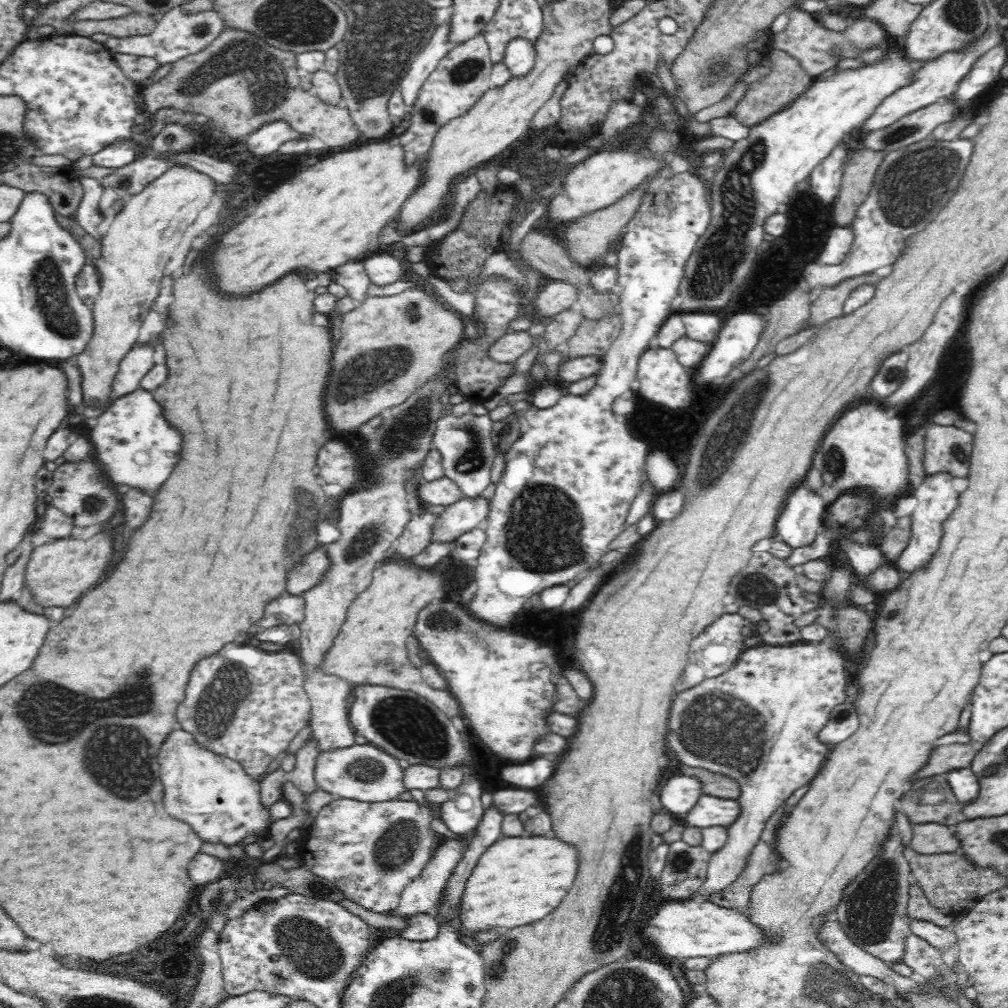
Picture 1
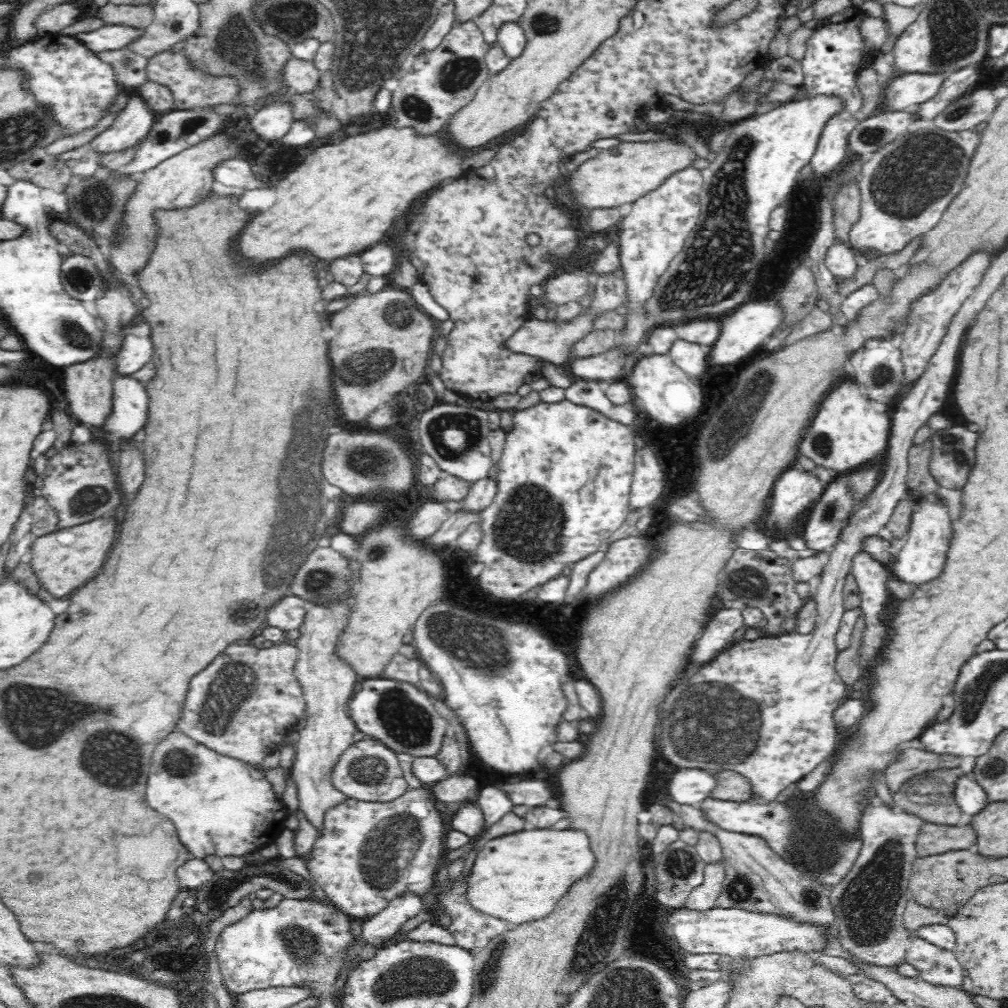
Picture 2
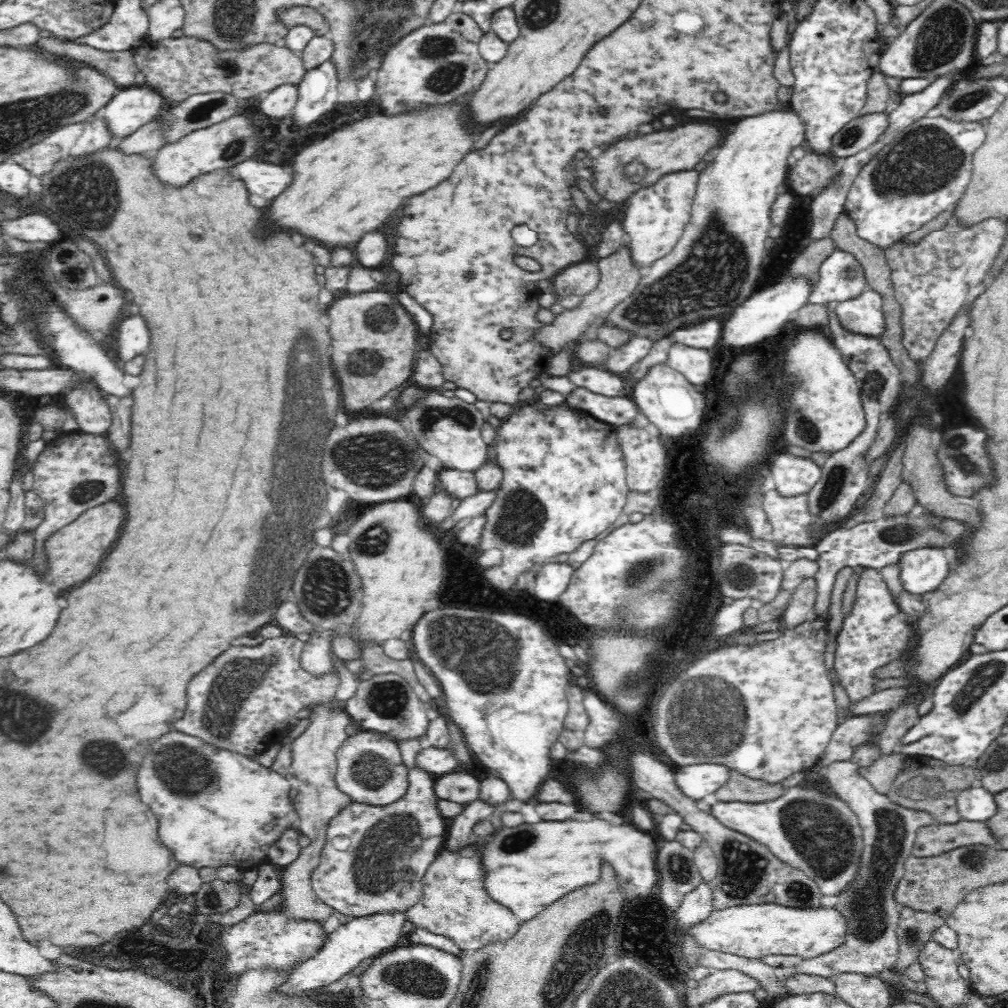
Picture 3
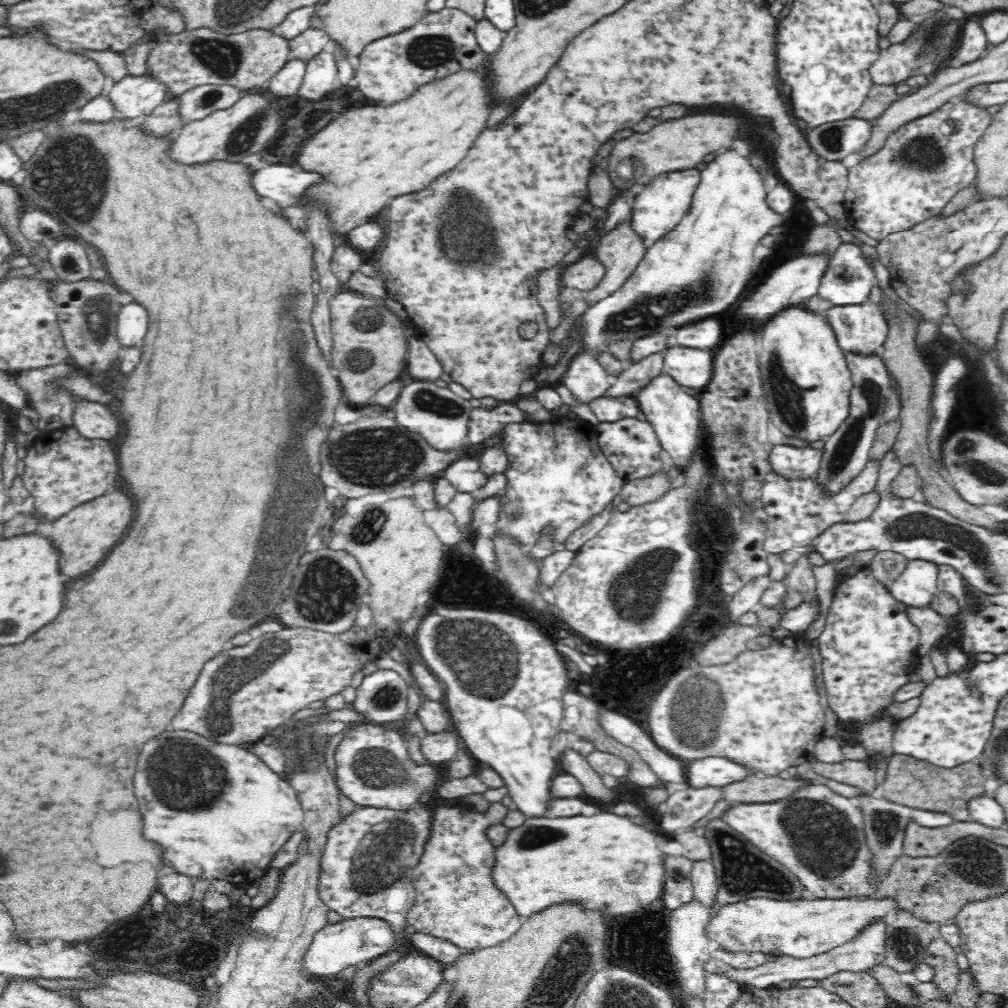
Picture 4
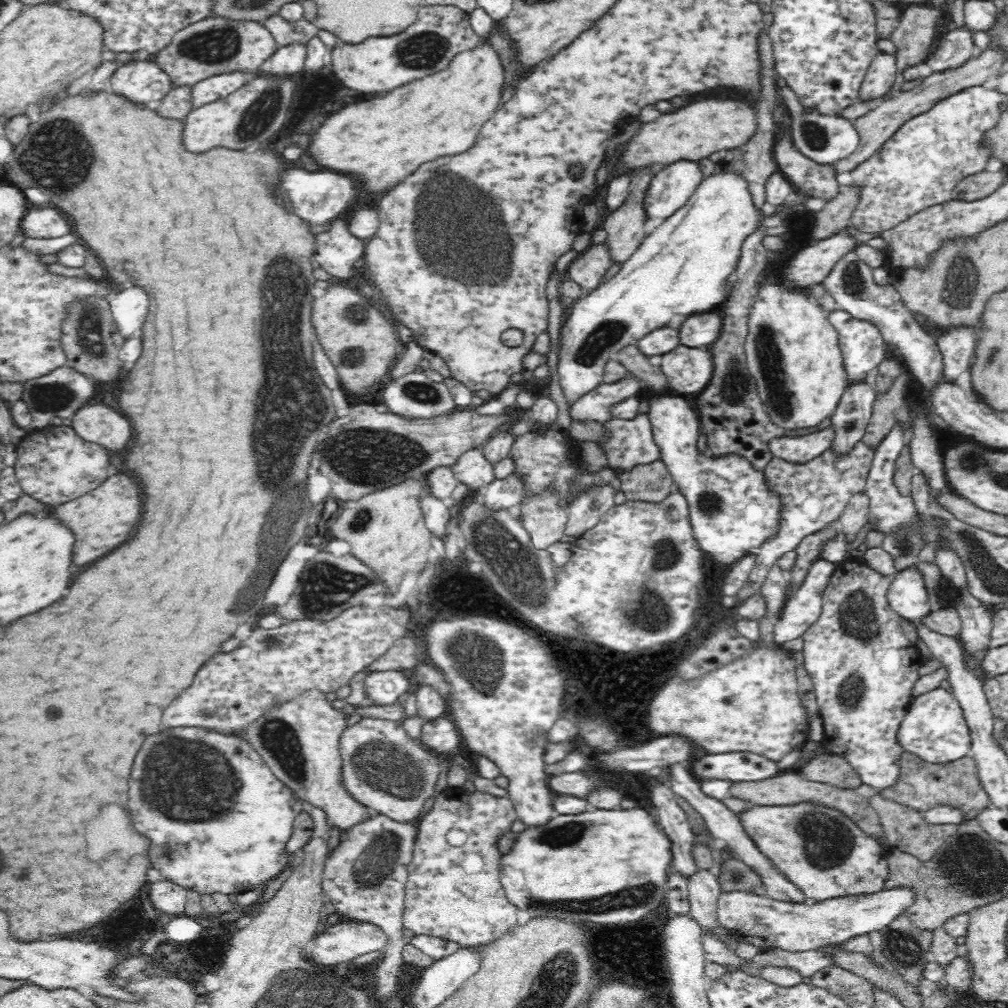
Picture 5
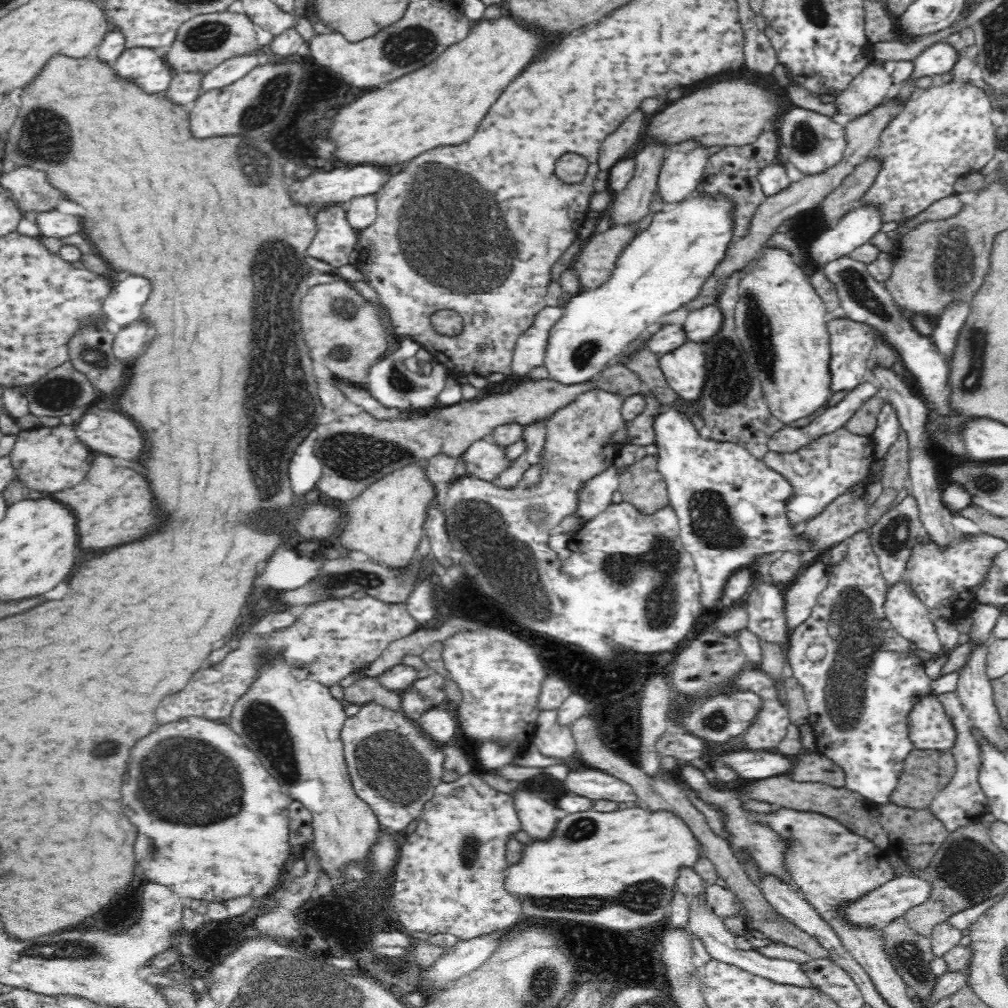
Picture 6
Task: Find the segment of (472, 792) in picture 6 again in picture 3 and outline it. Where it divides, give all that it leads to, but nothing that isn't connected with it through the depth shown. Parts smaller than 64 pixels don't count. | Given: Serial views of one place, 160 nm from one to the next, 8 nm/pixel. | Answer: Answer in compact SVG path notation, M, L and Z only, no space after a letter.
M470 846L452 853L442 850L420 879L422 900L406 911L406 917L416 927L425 928L453 940L461 950L478 950L498 941L507 940L518 932L520 920L502 904L494 902L484 890L484 870L478 850Z

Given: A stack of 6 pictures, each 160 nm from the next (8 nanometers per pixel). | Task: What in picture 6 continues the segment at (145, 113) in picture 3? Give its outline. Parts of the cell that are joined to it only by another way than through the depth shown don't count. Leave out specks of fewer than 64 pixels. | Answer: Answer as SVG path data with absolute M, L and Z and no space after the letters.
M129 48L115 60L115 74L130 78L144 93L160 94L170 86L174 72L153 48Z

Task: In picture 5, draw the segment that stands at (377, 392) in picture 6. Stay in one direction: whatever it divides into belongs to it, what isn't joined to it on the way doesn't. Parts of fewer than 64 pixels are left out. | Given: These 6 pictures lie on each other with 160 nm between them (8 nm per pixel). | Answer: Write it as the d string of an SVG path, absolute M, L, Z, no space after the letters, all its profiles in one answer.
M417 370L382 388L382 400L390 413L406 419L431 419L460 408L445 383L433 382Z

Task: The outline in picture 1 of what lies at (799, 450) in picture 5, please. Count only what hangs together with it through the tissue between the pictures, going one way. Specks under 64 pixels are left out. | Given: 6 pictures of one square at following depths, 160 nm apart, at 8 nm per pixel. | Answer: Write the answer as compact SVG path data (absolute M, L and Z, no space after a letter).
M798 485L789 493L775 524L776 538L793 549L813 545L818 533L825 529L828 508L816 491Z

